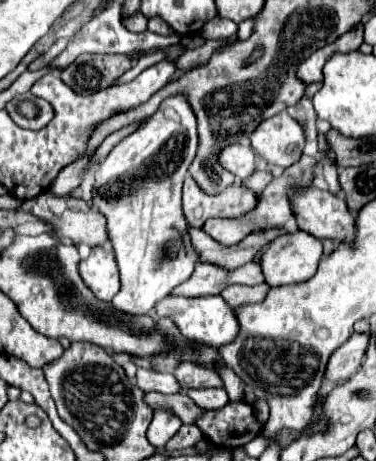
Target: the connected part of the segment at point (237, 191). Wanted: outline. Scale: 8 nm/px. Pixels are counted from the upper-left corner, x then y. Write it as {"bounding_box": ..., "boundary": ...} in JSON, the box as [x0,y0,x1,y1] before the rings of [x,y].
{"bounding_box":[183,176,259,228],"boundary":[[[187,176],[183,184],[183,212],[191,226],[201,228],[205,220],[209,218],[239,218],[251,212],[259,200],[259,194],[243,186],[241,182],[235,182],[227,186],[227,190],[211,196],[205,194],[197,182]]]}

